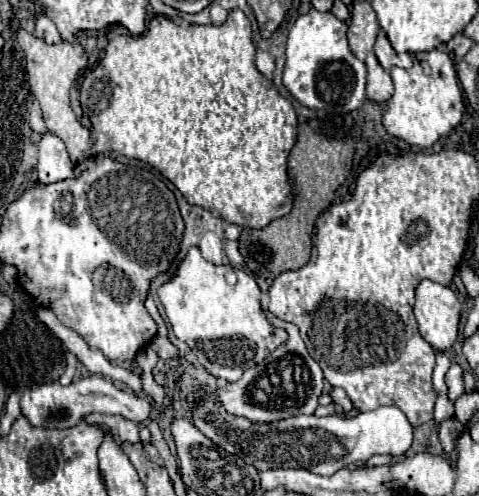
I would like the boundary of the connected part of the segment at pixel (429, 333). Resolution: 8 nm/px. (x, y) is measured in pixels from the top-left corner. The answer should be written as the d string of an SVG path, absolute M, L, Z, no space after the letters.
M421 281L415 293L415 317L421 337L437 351L449 349L457 339L459 299L449 289L435 281Z

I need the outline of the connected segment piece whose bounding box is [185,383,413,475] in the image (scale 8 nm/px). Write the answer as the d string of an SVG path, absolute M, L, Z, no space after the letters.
M203 383L197 385L185 401L191 405L191 423L205 437L227 453L243 457L243 461L253 465L257 471L275 467L303 467L317 475L333 475L335 471L355 461L367 461L373 455L389 453L393 457L403 457L413 441L413 425L407 415L393 405L357 413L355 417L297 415L275 423L253 423L245 417L229 415L217 401L215 393Z

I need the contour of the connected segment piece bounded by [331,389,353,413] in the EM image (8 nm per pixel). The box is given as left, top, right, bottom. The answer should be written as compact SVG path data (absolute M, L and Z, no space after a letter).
M333 389L331 397L333 397L333 401L335 401L337 405L341 405L341 407L343 407L343 411L345 411L345 413L349 413L349 411L353 409L353 403L349 401L349 397L347 397L347 393L345 393L343 389Z

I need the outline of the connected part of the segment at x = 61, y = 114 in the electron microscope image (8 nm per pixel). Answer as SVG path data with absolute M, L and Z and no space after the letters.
M25 29L17 31L17 41L25 53L29 87L31 87L33 97L39 101L47 129L67 145L67 151L69 151L69 157L73 163L85 161L89 157L91 133L77 121L77 117L69 105L69 89L71 89L73 81L77 79L79 69L87 65L87 55L85 55L83 47L79 43L67 43L67 41L61 41L57 45L47 45L45 41L37 39L35 35L27 33Z

